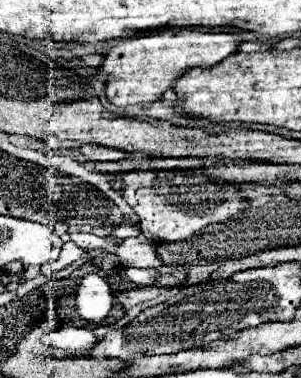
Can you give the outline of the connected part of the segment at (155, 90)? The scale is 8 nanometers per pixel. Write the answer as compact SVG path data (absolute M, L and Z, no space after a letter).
M165 30L159 34L129 38L105 50L99 72L105 76L107 100L115 106L129 106L159 100L189 68L213 68L239 46L237 34L203 30Z

